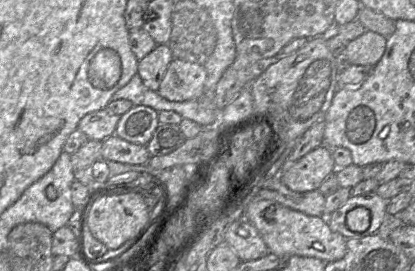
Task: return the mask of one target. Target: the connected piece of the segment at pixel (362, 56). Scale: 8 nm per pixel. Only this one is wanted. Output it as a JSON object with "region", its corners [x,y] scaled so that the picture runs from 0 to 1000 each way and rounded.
{"region":[[[884,111],[843,151],[831,181],[846,240],[901,247],[925,203],[933,144],[923,129]]]}

